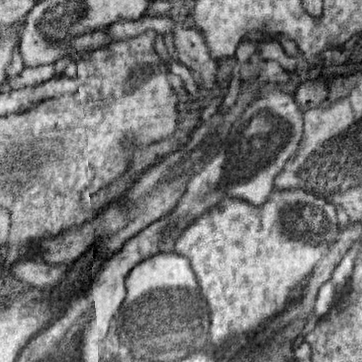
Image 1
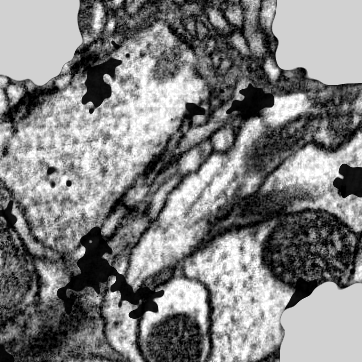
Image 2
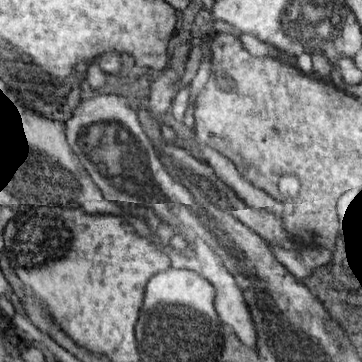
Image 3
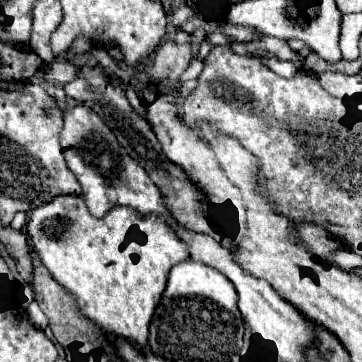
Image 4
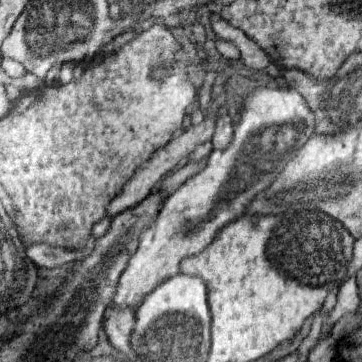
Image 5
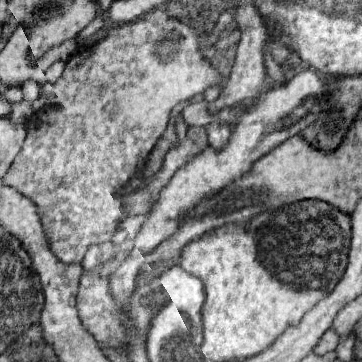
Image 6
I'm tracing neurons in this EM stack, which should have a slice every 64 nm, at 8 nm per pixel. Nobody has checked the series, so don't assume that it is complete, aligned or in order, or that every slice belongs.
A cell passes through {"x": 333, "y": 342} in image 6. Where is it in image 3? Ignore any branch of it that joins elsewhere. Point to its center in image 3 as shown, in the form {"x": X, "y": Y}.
{"x": 35, "y": 361}

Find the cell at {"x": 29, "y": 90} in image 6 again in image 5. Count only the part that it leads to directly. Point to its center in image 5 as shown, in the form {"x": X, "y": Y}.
{"x": 15, "y": 70}

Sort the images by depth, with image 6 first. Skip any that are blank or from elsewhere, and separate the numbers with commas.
6, 2, 5, 3, 1, 4

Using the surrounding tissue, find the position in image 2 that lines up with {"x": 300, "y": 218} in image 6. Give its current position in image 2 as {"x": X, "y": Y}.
{"x": 306, "y": 229}

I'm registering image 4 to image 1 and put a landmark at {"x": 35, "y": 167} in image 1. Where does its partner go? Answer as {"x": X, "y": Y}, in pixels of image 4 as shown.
{"x": 329, "y": 155}

